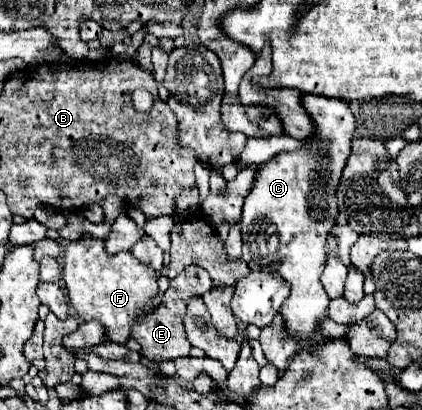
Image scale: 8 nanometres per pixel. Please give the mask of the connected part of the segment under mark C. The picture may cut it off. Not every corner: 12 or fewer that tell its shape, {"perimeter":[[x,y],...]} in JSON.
{"perimeter":[[302,95],[314,133],[258,165],[242,259],[292,285],[288,333],[330,299],[326,237],[356,119]]}

